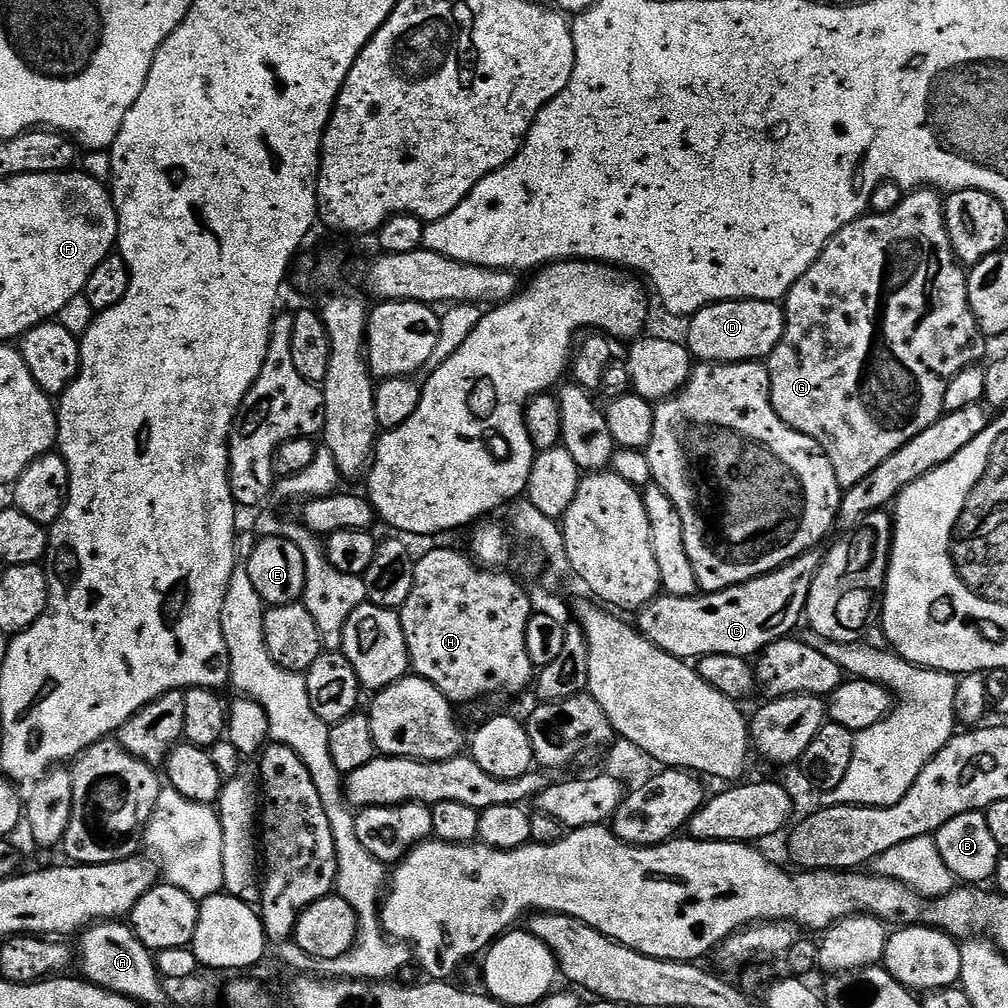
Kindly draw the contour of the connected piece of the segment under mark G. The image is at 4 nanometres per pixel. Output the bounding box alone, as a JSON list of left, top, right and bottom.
[766,190,985,490]

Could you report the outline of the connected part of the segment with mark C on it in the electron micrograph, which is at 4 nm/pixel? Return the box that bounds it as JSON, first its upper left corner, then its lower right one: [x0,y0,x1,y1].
[638,547,824,662]

